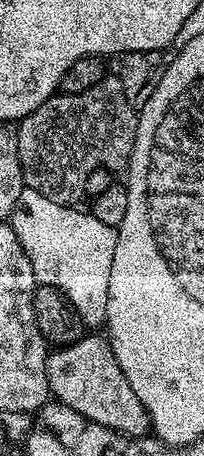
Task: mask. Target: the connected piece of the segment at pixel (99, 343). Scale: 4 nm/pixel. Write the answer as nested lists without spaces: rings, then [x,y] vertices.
[[[87,334],[80,342],[55,347],[47,355],[46,369],[50,394],[57,403],[72,406],[76,414],[84,414],[84,418],[126,438],[142,438],[138,436],[151,431],[150,416],[140,398],[136,398],[136,390],[128,386],[128,378],[124,378],[124,370],[120,370],[116,354],[112,354],[109,339]]]

